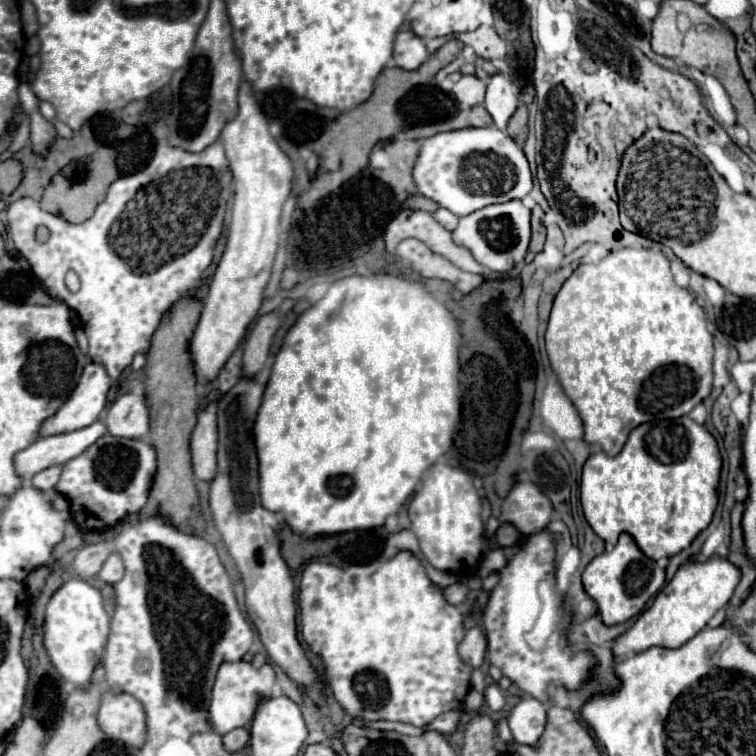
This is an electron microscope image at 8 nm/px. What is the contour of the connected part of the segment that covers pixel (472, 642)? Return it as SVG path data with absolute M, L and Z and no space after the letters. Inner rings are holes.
M478 627L466 631L466 637L458 647L458 655L466 665L478 669L484 663L484 655L486 655L486 635Z

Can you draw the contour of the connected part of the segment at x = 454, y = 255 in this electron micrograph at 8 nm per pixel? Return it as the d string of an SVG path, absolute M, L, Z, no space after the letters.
M402 209L396 217L392 217L392 221L384 229L386 251L392 253L394 247L402 239L408 239L408 237L420 239L434 253L446 257L452 265L456 265L462 271L484 273L484 269L480 269L480 265L476 265L476 259L466 249L460 249L452 241L450 231L446 231L440 223L436 223L436 219L432 219L432 215L426 211Z

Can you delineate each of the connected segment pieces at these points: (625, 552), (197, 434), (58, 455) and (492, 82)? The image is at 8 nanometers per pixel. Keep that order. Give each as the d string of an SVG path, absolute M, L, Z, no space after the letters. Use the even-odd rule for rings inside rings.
M628 533L620 535L612 551L594 557L582 573L584 591L596 601L598 615L604 625L616 625L636 617L646 607L646 603L662 589L664 581L664 569L660 569L656 561L648 559Z
M210 403L206 409L198 413L198 423L190 439L194 475L202 481L210 481L216 475L216 445L218 445L216 411L218 411L218 405Z
M94 421L92 425L66 435L36 439L30 447L16 453L14 457L16 475L22 477L24 481L30 481L36 473L48 467L64 465L66 461L70 461L72 457L78 457L84 449L88 449L106 431L108 429L104 421Z
M496 73L496 75L490 75L486 79L486 99L484 99L484 107L492 115L496 127L498 129L506 129L508 119L512 117L512 113L518 107L516 87L512 85L512 81L506 75Z

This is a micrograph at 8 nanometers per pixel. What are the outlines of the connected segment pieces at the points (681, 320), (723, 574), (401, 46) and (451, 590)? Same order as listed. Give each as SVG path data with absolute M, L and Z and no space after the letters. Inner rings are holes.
M621 247L618 251L612 251L606 255L600 263L594 265L580 265L562 285L554 299L554 307L550 313L550 323L546 329L546 351L550 359L550 367L556 373L564 393L568 399L576 405L582 423L584 423L584 441L590 445L600 445L608 455L620 453L620 449L626 443L628 433L648 421L658 421L658 419L676 419L682 415L688 415L692 407L696 407L704 397L710 395L712 389L712 333L708 331L708 325L704 321L704 311L694 299L694 295L686 289L680 289L674 283L674 277L670 273L670 261L662 253L654 253L648 249L632 249L632 247Z
M716 557L704 563L698 563L696 559L684 563L678 569L676 577L656 595L650 609L646 609L636 619L636 623L614 641L612 645L614 657L618 659L628 653L640 653L650 647L676 649L684 645L700 629L706 627L706 623L714 617L718 609L722 609L730 601L738 581L740 581L740 571L724 557Z
M400 31L394 39L392 59L400 69L406 69L406 71L418 69L428 59L424 39L416 37L412 31Z
M454 583L454 585L448 585L448 587L444 589L444 597L446 597L448 603L452 603L452 605L460 605L460 603L466 601L466 597L468 597L468 589L466 589L462 583Z

